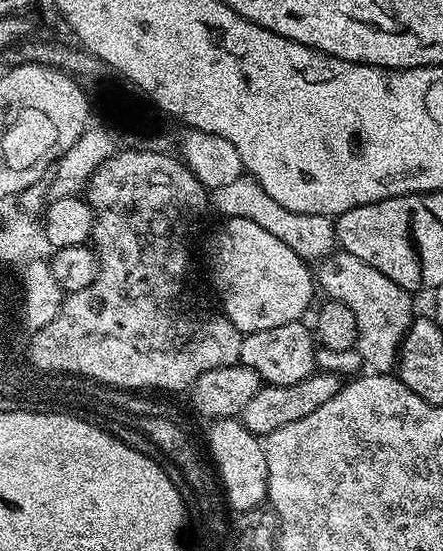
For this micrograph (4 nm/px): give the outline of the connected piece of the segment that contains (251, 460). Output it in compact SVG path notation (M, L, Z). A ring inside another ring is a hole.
M222 417L214 420L209 429L209 453L217 464L225 497L236 511L248 511L266 504L269 495L267 459L262 438L256 437L238 418Z

